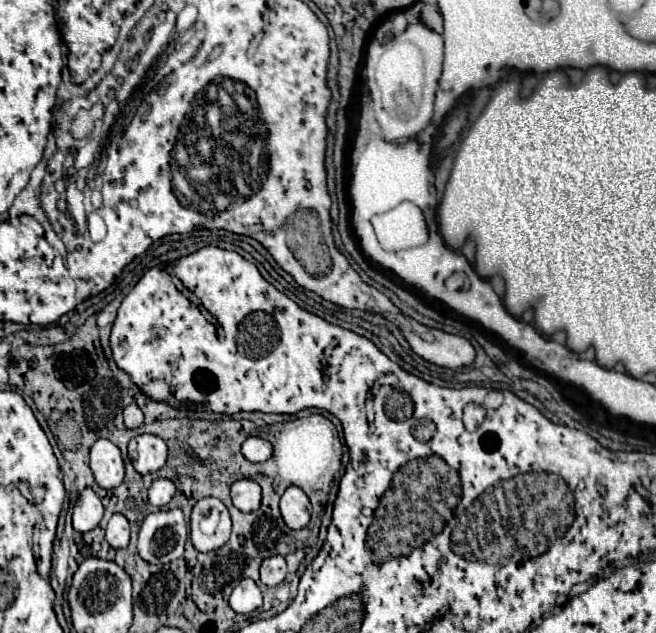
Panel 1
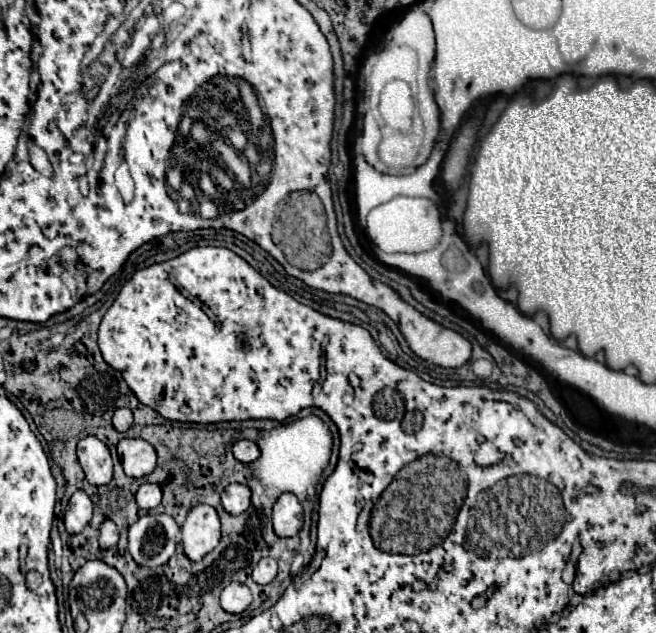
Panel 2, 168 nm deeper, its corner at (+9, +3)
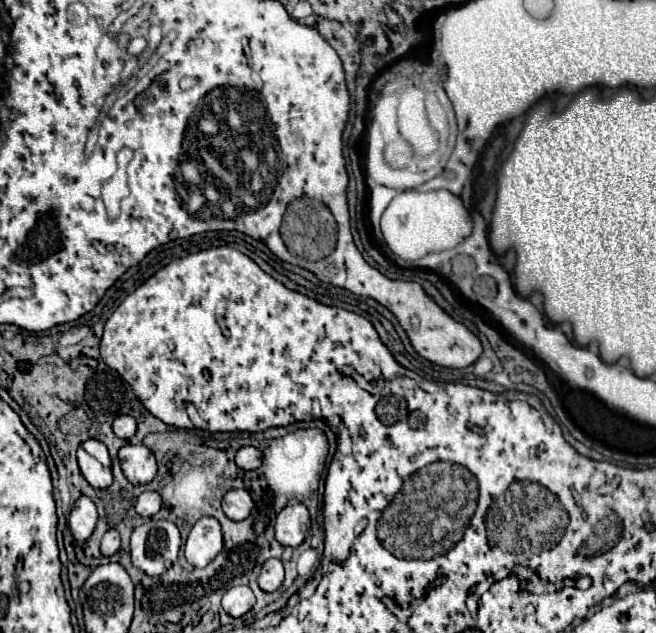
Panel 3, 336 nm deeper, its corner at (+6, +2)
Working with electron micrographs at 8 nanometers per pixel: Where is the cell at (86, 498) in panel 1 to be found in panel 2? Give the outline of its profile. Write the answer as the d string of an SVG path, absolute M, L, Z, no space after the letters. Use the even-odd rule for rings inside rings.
M77 490L71 496L67 510L65 510L65 516L63 516L67 532L69 534L81 532L91 522L91 516L93 516L93 502L89 500L89 496L83 490Z

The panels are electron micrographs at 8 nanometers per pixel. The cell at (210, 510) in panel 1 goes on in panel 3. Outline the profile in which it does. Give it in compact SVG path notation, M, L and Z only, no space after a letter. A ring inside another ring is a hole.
M200 517L186 539L184 555L194 567L206 567L222 551L222 547L220 523L214 517Z

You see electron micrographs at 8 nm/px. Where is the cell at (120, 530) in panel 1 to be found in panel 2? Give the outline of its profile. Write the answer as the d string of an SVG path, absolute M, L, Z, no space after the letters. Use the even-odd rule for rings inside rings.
M105 520L99 528L99 546L101 550L107 550L107 548L113 548L119 540L119 530L115 526L115 522L111 520Z

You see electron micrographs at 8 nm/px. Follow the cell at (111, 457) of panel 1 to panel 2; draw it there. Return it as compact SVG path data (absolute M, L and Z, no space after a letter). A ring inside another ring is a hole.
M93 436L81 438L77 444L77 458L79 464L93 486L109 484L113 478L113 462L107 446Z

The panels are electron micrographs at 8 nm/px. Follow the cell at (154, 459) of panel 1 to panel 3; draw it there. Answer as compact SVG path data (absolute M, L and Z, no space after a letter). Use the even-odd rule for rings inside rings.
M142 443L122 445L118 451L118 459L120 459L120 465L122 465L126 479L134 485L146 485L156 477L156 471L158 471L156 457Z

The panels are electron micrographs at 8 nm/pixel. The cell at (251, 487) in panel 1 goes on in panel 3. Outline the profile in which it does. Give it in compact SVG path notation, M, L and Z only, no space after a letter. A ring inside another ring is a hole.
M232 489L222 499L222 509L232 521L242 521L250 515L254 503L246 489Z

